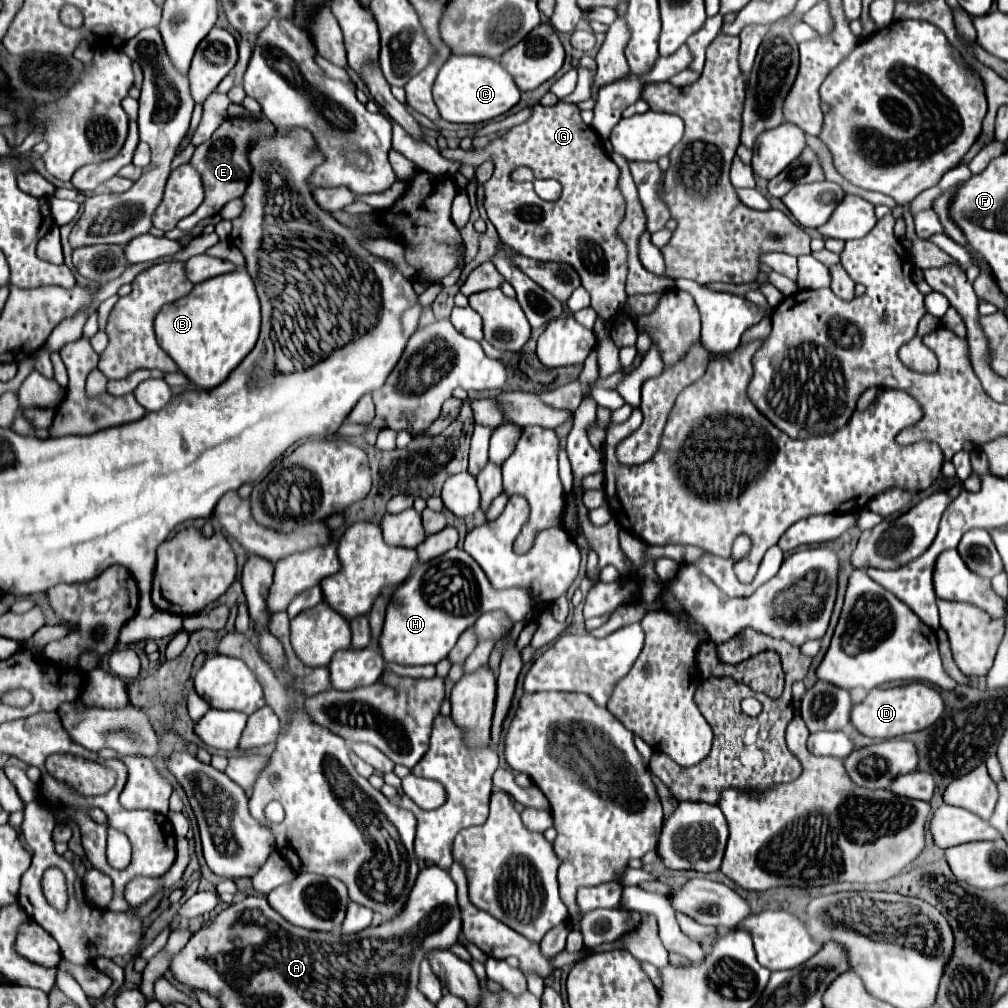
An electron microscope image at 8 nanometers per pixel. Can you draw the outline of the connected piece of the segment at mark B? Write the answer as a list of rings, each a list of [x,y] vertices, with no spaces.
[[[245,269],[195,285],[189,295],[165,305],[155,317],[157,343],[177,363],[179,371],[201,389],[213,389],[225,381],[255,347],[259,327],[261,307],[253,279]]]

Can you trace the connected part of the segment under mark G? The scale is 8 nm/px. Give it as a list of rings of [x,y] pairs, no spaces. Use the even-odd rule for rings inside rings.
[[[559,101],[553,107],[535,105],[527,123],[509,129],[507,135],[489,143],[485,151],[445,149],[441,155],[475,167],[493,155],[495,173],[485,183],[485,209],[501,241],[513,251],[539,261],[569,263],[589,291],[591,307],[597,315],[607,321],[617,317],[627,303],[627,253],[625,243],[617,237],[617,225],[625,215],[625,197],[617,189],[621,171],[603,151],[597,133],[583,123],[575,103]],[[521,165],[531,167],[535,179],[561,181],[561,199],[553,203],[543,201],[533,193],[531,181],[511,181],[511,171]]]

